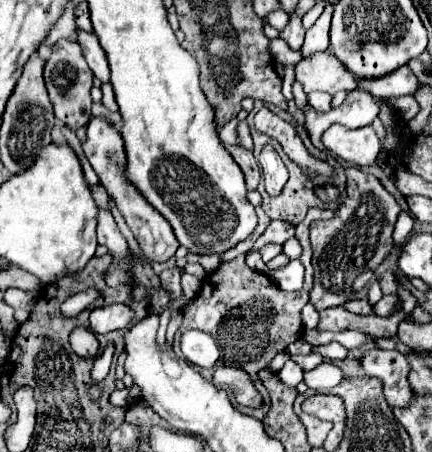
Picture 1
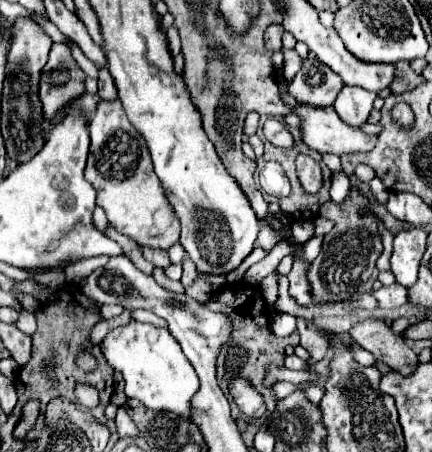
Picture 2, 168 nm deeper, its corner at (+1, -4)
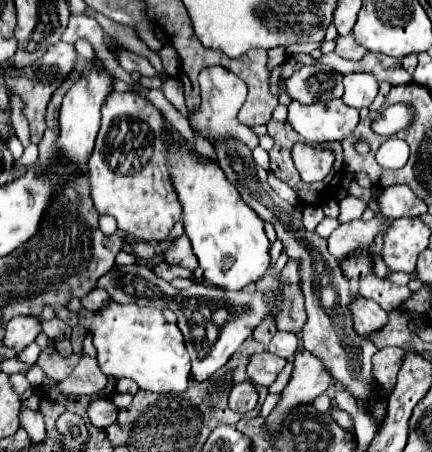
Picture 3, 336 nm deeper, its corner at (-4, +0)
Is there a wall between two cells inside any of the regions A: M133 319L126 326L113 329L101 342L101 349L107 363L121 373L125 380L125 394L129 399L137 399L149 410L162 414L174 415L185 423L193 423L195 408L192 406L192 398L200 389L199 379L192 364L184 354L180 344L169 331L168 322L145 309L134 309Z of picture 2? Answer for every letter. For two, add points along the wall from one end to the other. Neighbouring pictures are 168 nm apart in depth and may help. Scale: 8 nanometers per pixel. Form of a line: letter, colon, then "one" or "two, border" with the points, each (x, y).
A: two, border (133, 319), (150, 322), (167, 327)

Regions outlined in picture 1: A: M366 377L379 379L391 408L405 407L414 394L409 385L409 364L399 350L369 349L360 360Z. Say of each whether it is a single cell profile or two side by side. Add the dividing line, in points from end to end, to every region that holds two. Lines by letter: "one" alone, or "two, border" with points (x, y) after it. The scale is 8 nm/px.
A: one

